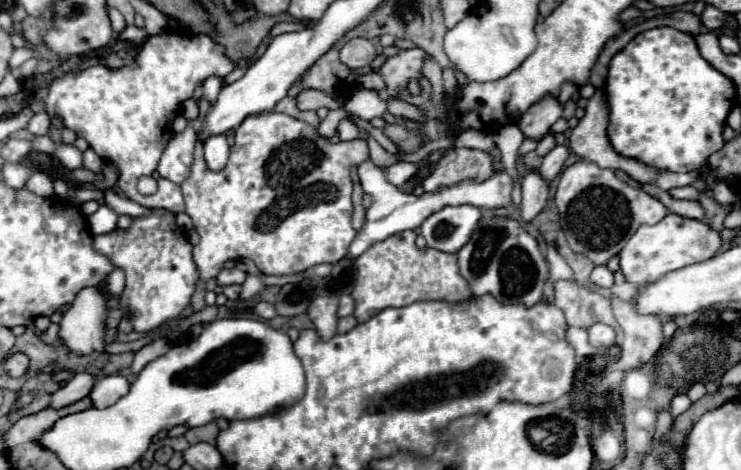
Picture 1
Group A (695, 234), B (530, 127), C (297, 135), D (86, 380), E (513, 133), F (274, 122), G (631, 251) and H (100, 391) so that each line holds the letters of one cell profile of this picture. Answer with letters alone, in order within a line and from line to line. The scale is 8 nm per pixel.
A G
B
C F
D
E
H

